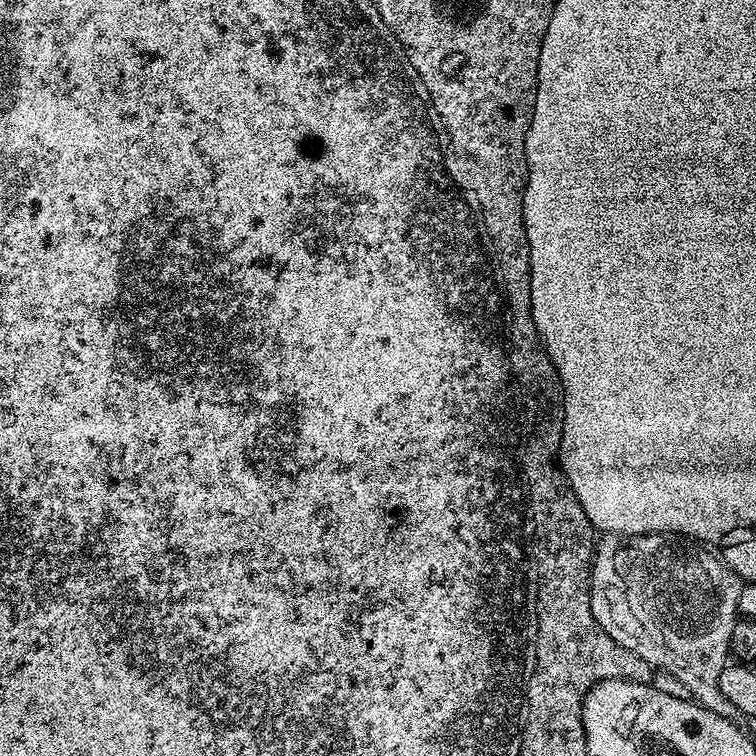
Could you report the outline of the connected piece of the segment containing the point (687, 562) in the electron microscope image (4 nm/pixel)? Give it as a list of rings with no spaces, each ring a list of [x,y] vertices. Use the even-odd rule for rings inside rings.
[[[658,532],[651,536],[614,536],[605,535],[604,540],[595,545],[594,555],[592,557],[592,571],[590,573],[590,606],[594,610],[594,618],[599,625],[604,626],[606,634],[610,634],[610,638],[614,638],[614,642],[618,642],[618,646],[630,649],[634,654],[638,654],[638,658],[642,658],[651,664],[653,669],[669,672],[687,693],[691,699],[695,700],[704,708],[709,708],[714,714],[718,714],[722,718],[733,722],[740,722],[745,719],[742,710],[738,710],[738,706],[733,706],[722,693],[720,693],[720,675],[722,670],[728,667],[730,663],[731,653],[731,635],[738,619],[738,594],[740,593],[741,579],[736,575],[733,568],[729,568],[723,559],[715,551],[709,550],[707,547],[701,546],[699,543],[693,542],[688,538],[681,538],[675,534],[666,532]]]

